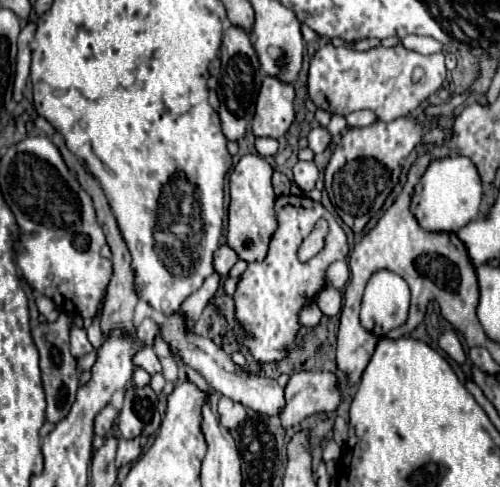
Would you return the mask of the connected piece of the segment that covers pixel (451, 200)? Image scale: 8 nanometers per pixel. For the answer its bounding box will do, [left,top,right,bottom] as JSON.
[411,155,483,233]

